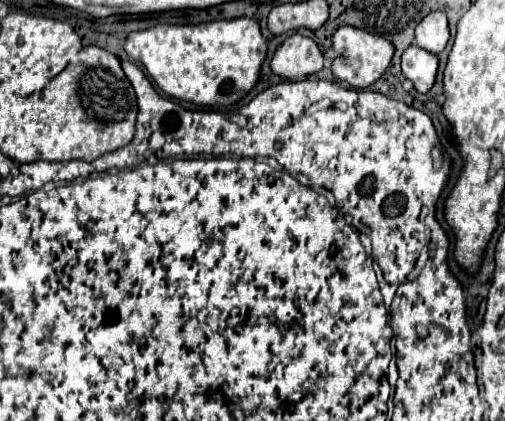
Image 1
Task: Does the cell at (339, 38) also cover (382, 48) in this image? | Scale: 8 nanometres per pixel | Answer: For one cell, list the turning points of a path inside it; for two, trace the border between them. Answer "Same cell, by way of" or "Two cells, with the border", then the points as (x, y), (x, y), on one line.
Same cell, by way of (340, 33)

